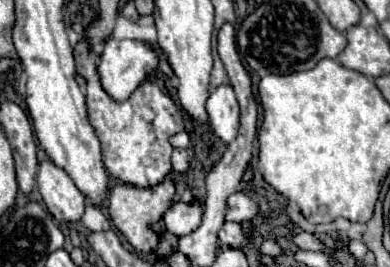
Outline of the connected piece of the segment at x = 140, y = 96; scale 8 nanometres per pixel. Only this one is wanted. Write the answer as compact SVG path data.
M79 39L75 43L73 57L77 73L87 83L87 115L101 143L103 165L109 175L115 177L117 183L127 183L143 189L163 183L171 173L173 145L169 143L169 137L183 131L183 115L179 105L151 81L143 81L127 101L115 101L101 87L97 73L99 55L93 51L87 39Z

